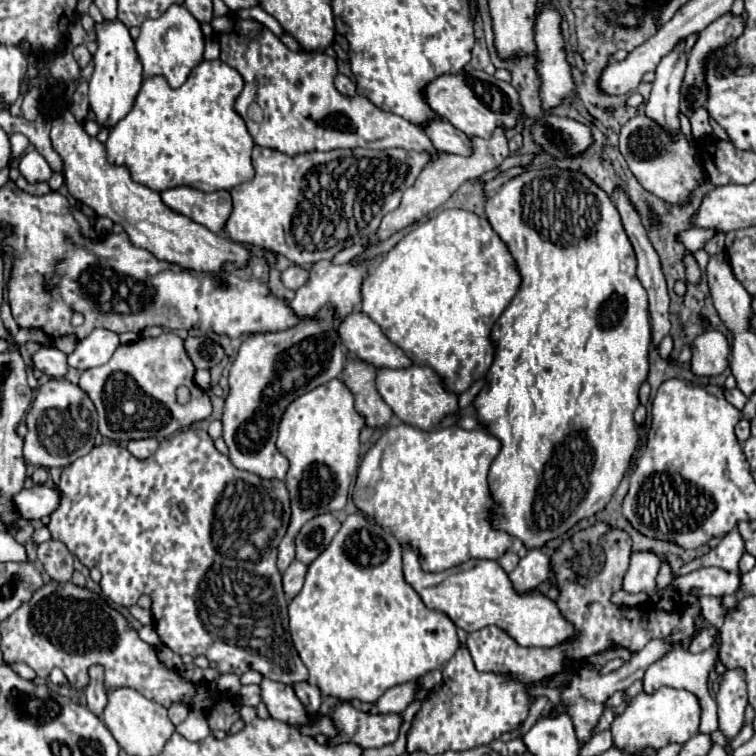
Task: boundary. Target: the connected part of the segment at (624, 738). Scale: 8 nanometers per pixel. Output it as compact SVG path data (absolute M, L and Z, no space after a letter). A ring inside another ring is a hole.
M660 688L654 694L640 692L634 696L624 710L620 710L610 726L614 748L624 750L628 754L640 754L646 748L664 748L670 742L684 744L692 736L698 734L700 724L700 704L698 698L688 690L676 690L676 688Z

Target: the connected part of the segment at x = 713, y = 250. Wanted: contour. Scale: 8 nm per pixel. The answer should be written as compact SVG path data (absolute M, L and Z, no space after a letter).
M716 232L706 244L704 250L712 256L712 254L720 254L724 250L724 232Z

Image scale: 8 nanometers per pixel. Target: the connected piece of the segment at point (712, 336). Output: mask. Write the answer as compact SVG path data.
M708 330L702 332L694 342L692 342L692 372L696 376L720 376L728 368L728 340L724 338L722 332Z

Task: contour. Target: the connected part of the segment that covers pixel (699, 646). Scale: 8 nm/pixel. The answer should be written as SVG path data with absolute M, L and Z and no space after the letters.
M706 626L706 628L700 630L700 634L690 642L688 650L690 650L690 652L700 652L700 650L706 650L706 648L714 646L714 642L716 642L714 636L716 636L716 628L714 628L714 626Z

